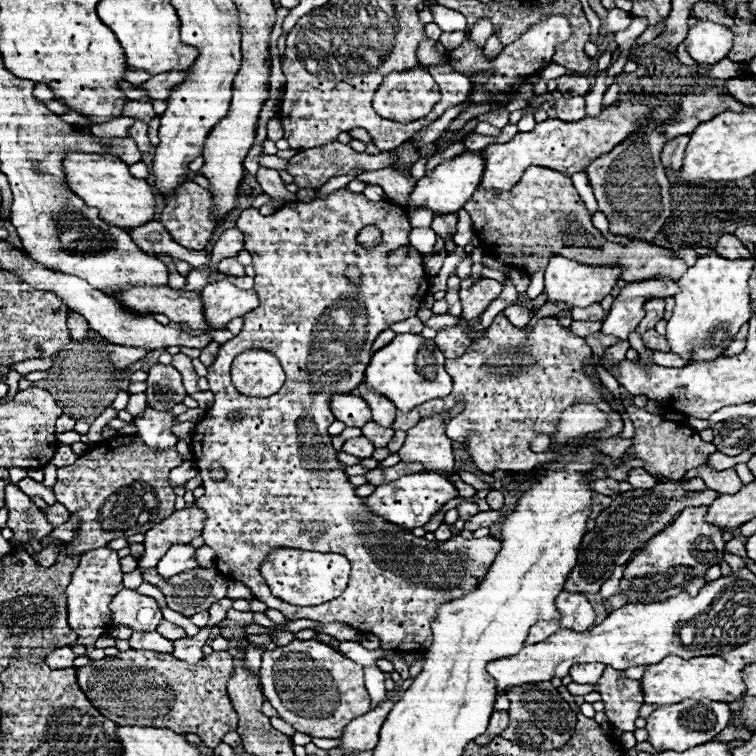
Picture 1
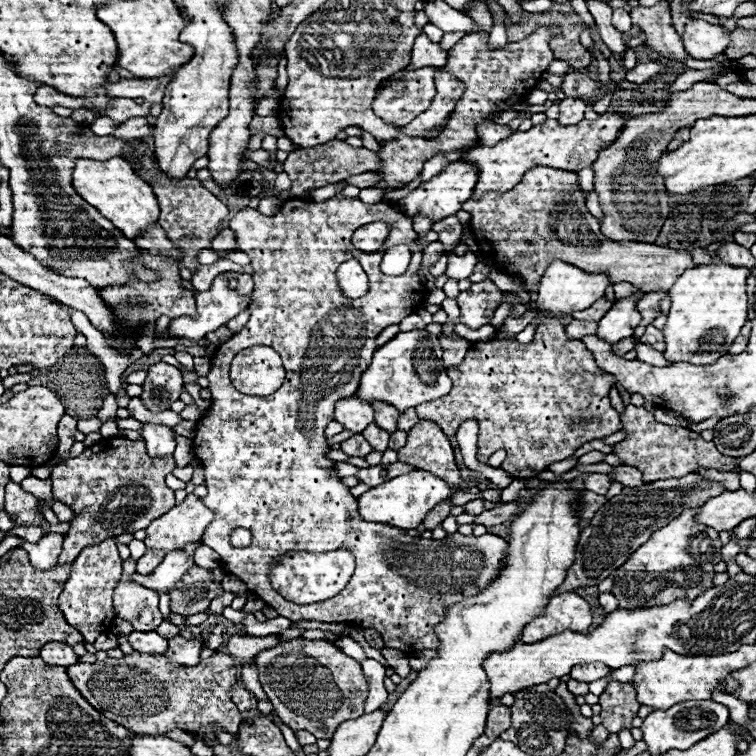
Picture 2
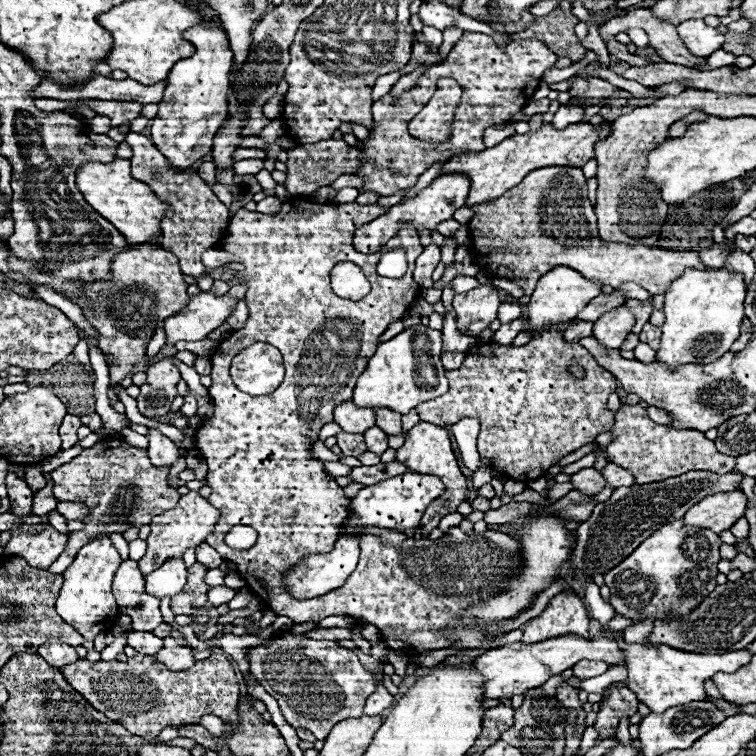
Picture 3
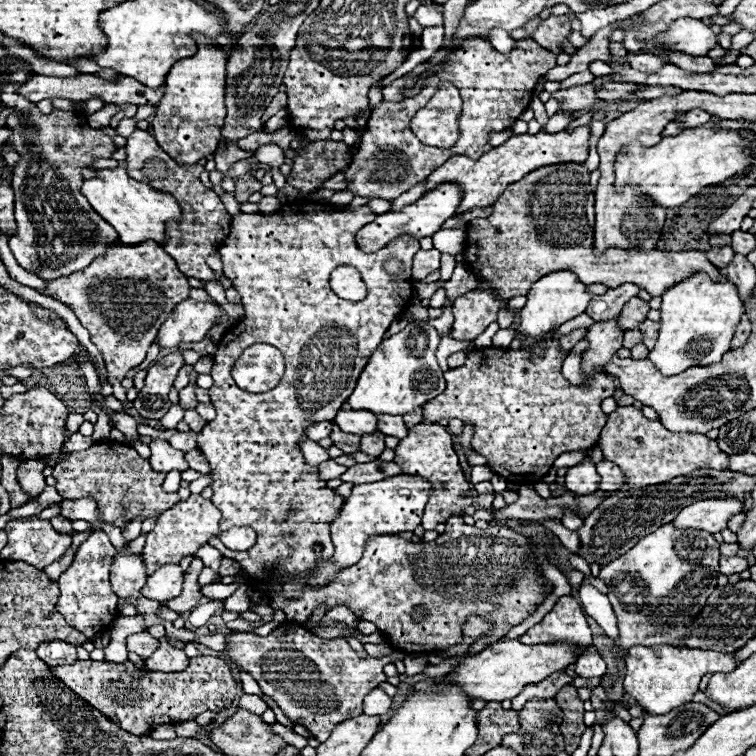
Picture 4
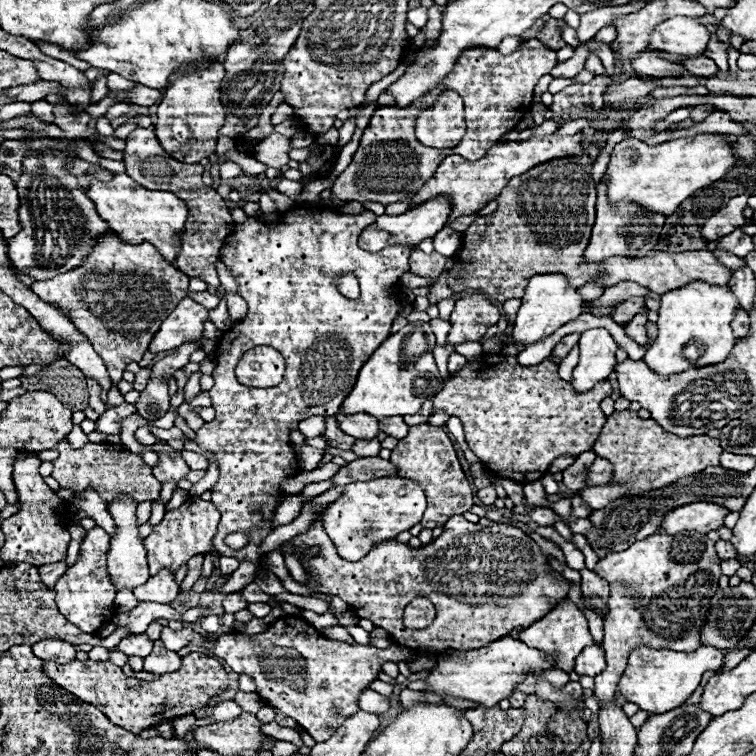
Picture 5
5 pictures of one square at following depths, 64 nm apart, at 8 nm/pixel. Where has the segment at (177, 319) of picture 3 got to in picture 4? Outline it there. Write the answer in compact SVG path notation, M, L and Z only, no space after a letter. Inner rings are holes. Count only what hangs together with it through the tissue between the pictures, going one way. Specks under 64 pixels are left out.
M186 298L164 320L158 330L156 344L160 348L176 348L182 342L198 342L216 324L220 314L218 304L196 302Z

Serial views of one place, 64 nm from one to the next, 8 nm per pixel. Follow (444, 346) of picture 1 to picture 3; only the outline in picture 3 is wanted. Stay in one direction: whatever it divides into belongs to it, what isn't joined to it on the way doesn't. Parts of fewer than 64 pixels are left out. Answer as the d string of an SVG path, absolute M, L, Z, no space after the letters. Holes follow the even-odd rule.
M446 352L446 354L442 354L442 364L446 370L456 370L462 366L464 356L466 356L464 352Z

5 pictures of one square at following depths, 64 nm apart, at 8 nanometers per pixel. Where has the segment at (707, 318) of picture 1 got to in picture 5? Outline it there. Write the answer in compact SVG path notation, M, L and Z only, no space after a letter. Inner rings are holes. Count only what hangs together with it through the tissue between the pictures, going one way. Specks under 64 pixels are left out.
M694 282L684 288L662 294L658 308L658 338L644 354L644 362L660 376L680 374L690 368L702 368L726 360L734 348L734 332L730 322L738 300L728 286L712 286Z

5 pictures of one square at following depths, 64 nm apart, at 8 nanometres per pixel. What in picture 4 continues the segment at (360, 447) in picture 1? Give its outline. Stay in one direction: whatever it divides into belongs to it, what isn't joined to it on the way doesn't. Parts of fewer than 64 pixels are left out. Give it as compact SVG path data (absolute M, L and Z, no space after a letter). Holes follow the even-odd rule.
M336 424L332 426L330 438L332 438L334 446L338 446L344 454L360 450L360 436L348 436L346 432L340 432L340 428L336 428Z

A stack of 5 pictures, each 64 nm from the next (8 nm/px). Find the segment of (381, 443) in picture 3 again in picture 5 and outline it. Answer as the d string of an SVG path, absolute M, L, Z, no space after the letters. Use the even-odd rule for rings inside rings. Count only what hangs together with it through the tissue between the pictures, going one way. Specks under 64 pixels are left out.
M356 440L356 444L352 446L352 452L358 456L376 456L380 452L380 442L374 440Z

